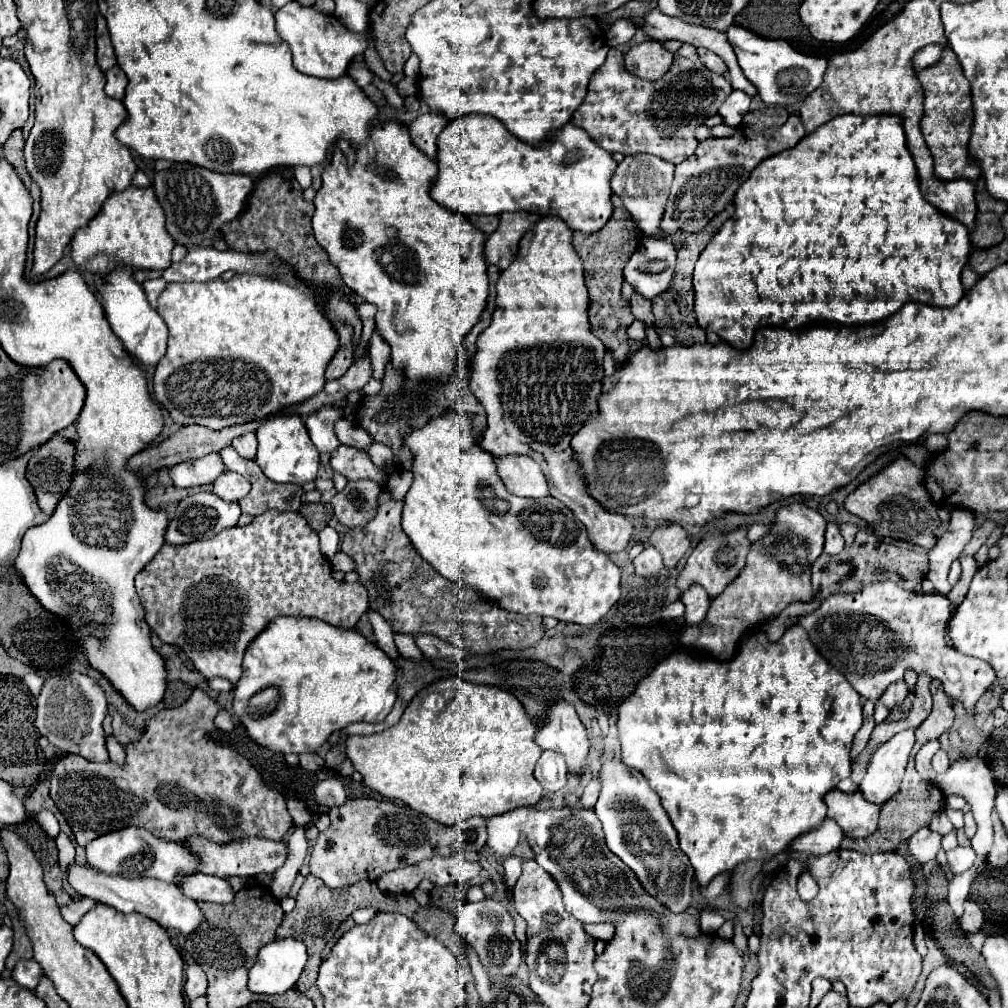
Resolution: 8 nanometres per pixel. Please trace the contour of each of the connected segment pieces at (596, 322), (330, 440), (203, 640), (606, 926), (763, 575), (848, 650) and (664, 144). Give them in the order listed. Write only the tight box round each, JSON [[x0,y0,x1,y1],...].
[[574,195,644,363],[304,405,344,453],[136,511,368,683],[584,923,614,943],[682,503,824,661],[800,581,996,713],[572,45,732,163]]

